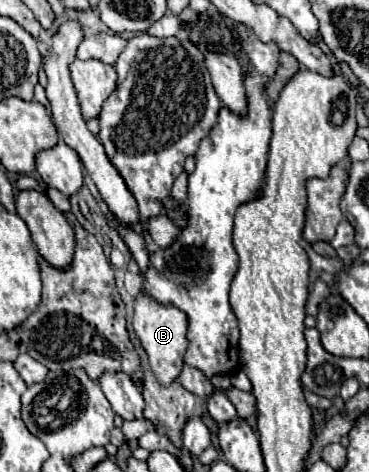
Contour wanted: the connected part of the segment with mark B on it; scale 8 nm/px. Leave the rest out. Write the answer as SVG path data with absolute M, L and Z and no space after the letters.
M140 291L140 295L136 297L136 303L134 303L132 327L134 327L134 333L136 333L138 341L140 341L140 345L144 347L144 351L148 355L150 369L156 375L158 383L162 387L170 385L180 375L180 371L184 367L182 357L184 357L186 349L188 349L188 341L186 341L188 321L186 321L186 315L176 307L158 305L154 299L150 299L146 293Z

